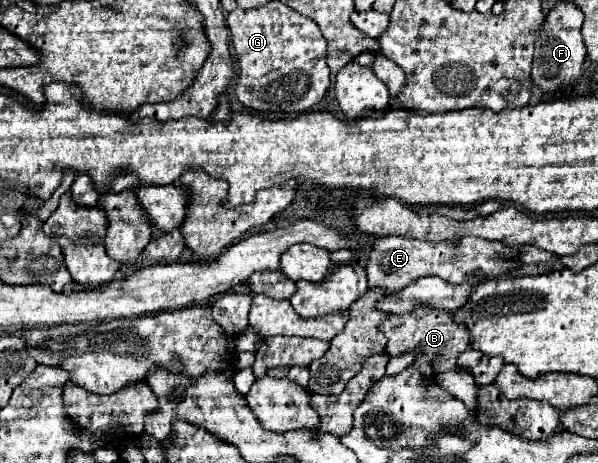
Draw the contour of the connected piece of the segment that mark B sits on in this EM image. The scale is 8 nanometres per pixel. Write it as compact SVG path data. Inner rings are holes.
M420 306L412 314L402 314L402 316L392 314L386 322L380 324L380 330L388 338L386 352L390 356L402 356L406 352L414 352L416 360L412 366L424 378L432 378L436 370L454 370L458 356L468 348L468 342L470 342L470 334L466 326L456 324L450 318L450 312L434 310L428 306Z

